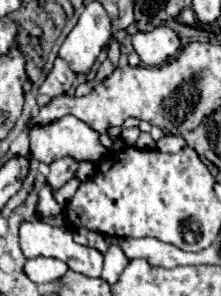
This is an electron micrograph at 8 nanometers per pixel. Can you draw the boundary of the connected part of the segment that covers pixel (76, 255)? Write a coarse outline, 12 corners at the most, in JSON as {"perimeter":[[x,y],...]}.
{"perimeter":[[22,221],[26,259],[56,257],[72,271],[100,277],[102,253],[64,227]]}

